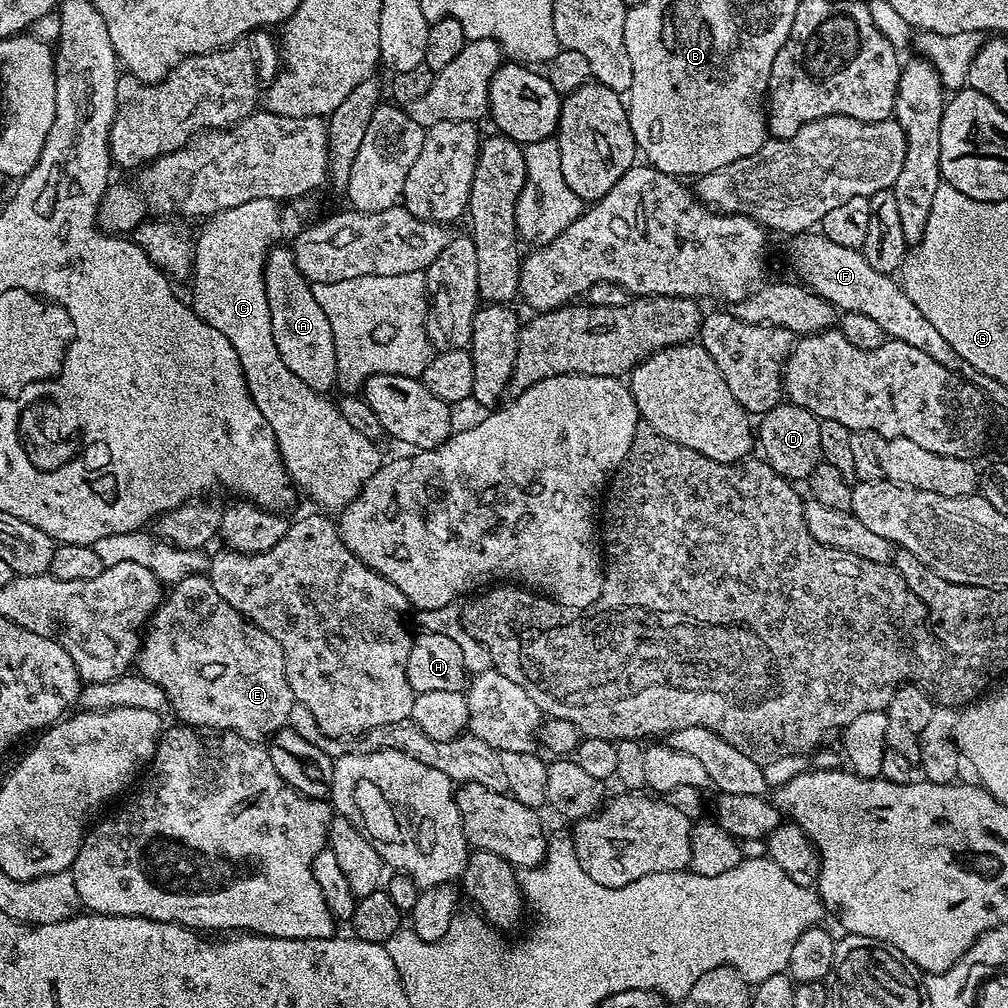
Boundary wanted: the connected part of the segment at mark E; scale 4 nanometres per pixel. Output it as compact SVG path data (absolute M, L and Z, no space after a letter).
M207 575L182 578L176 584L171 585L169 592L172 593L169 596L167 593L163 597L162 603L156 609L150 621L150 627L143 637L138 657L138 672L139 675L150 678L150 682L158 682L158 686L162 686L162 690L166 690L172 712L174 716L180 719L177 721L181 725L197 730L215 730L217 733L237 732L239 736L245 736L247 740L253 742L260 742L265 738L270 738L277 730L285 727L288 723L290 706L294 701L290 690L290 682L286 682L286 662L282 654L282 646L278 646L278 642L274 638L270 638L270 634L266 634L266 630L262 630L256 624L251 624L245 618L243 612L234 610L234 606L230 606L230 602L226 602L226 598L221 598L218 595L218 590L214 590L214 586L209 582Z

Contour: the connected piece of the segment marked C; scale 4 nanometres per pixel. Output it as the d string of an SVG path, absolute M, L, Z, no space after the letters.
M251 200L249 204L227 208L217 212L215 216L207 217L205 224L208 225L205 226L204 233L198 238L195 237L194 240L194 259L192 261L192 276L194 279L191 281L193 284L190 307L193 312L198 314L198 318L202 318L210 326L214 326L214 330L222 330L222 334L226 334L226 338L230 338L230 346L234 346L234 354L238 354L240 359L240 365L250 390L250 398L254 398L254 406L258 406L258 410L262 410L262 418L266 418L266 422L270 422L270 430L274 430L274 438L278 442L280 457L284 459L284 465L293 485L303 495L305 492L314 503L321 504L324 507L321 509L332 510L328 508L336 508L335 510L343 510L364 489L365 482L380 468L382 457L380 457L379 447L381 445L375 440L366 438L366 434L358 434L358 430L354 430L354 426L350 426L350 422L346 422L346 418L342 418L339 407L333 401L332 404L328 401L329 397L327 395L315 392L310 386L306 386L306 382L302 382L302 378L298 378L298 374L294 374L294 370L290 370L286 366L286 362L282 362L282 358L278 354L278 346L274 346L274 334L272 333L272 323L270 322L270 306L266 298L266 282L264 281L264 261L267 260L269 251L274 244L272 236L276 236L280 232L280 220L274 213L263 212L260 208L263 208L261 201Z

